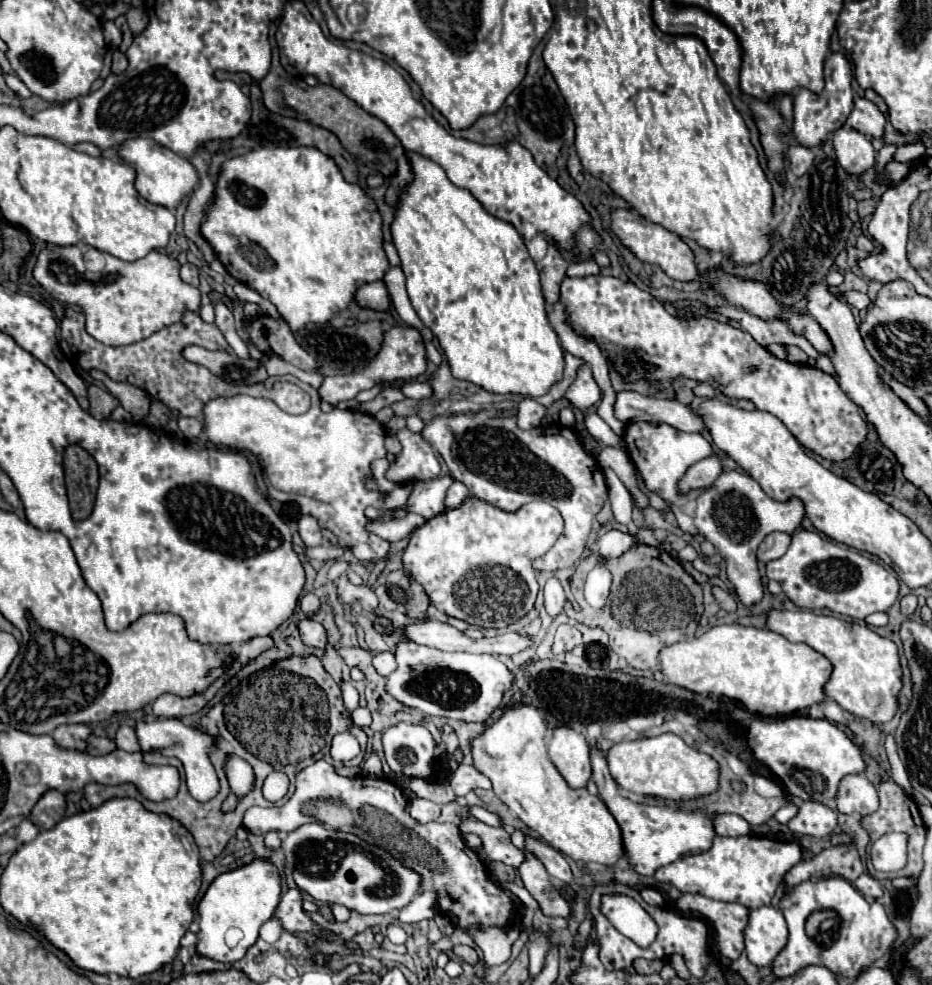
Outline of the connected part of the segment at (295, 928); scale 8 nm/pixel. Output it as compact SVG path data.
M297 888L287 890L281 896L281 902L279 902L277 910L275 910L275 918L281 922L283 930L287 930L287 932L309 932L309 934L313 934L313 936L317 936L321 940L327 940L327 942L341 942L351 952L359 950L355 940L343 940L335 932L323 930L317 922L313 922L309 918L309 914L305 914L303 908L301 908L301 892Z

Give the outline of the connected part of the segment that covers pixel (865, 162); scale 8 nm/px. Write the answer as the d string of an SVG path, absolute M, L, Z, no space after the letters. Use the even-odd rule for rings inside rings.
M843 126L833 134L833 146L839 164L853 176L861 176L875 164L875 148L871 140L857 130Z

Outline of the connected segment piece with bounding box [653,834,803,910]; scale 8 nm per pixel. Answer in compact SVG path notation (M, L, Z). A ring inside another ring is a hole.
M751 834L737 838L717 836L711 850L671 862L669 866L659 868L653 878L657 882L675 886L679 892L693 892L713 900L737 902L749 910L755 910L759 906L771 904L783 876L801 860L803 852L797 842L775 842Z

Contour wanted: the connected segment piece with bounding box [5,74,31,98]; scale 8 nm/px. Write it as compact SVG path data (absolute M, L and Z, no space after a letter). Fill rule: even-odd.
M5 74L5 82L7 82L7 86L9 86L19 98L31 98L31 92L27 90L27 86L25 86L17 76L9 76L9 74Z

